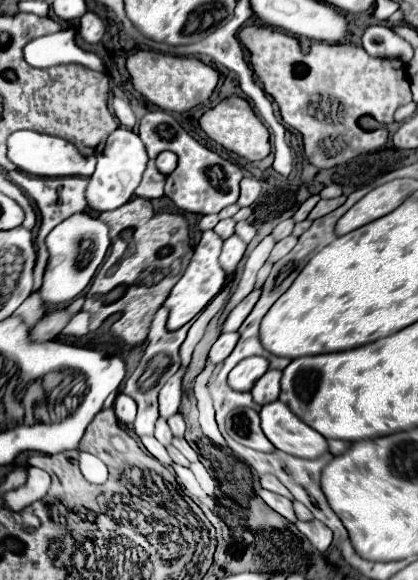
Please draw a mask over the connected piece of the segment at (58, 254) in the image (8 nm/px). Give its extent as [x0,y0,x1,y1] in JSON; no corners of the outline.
[42,213,110,305]

